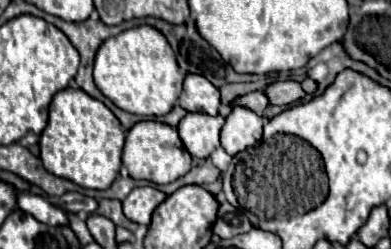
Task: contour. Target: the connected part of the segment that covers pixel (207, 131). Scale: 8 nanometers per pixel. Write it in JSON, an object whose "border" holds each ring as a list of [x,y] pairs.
{"border":[[[189,112],[177,126],[183,146],[193,158],[209,158],[219,146],[219,130],[223,126],[221,116],[209,116],[201,112]]]}

